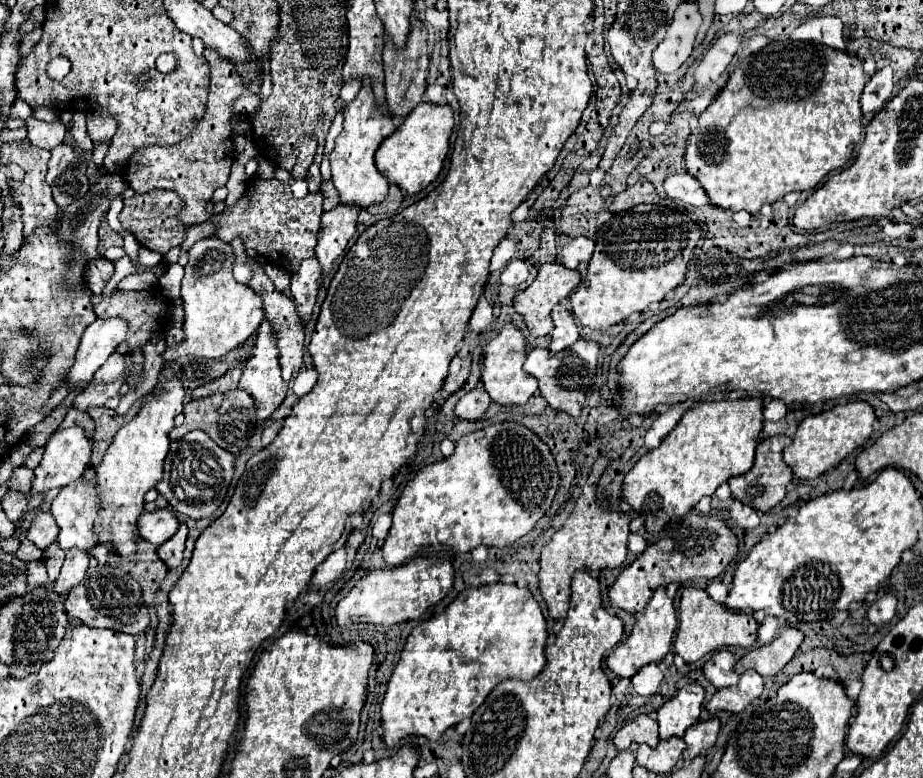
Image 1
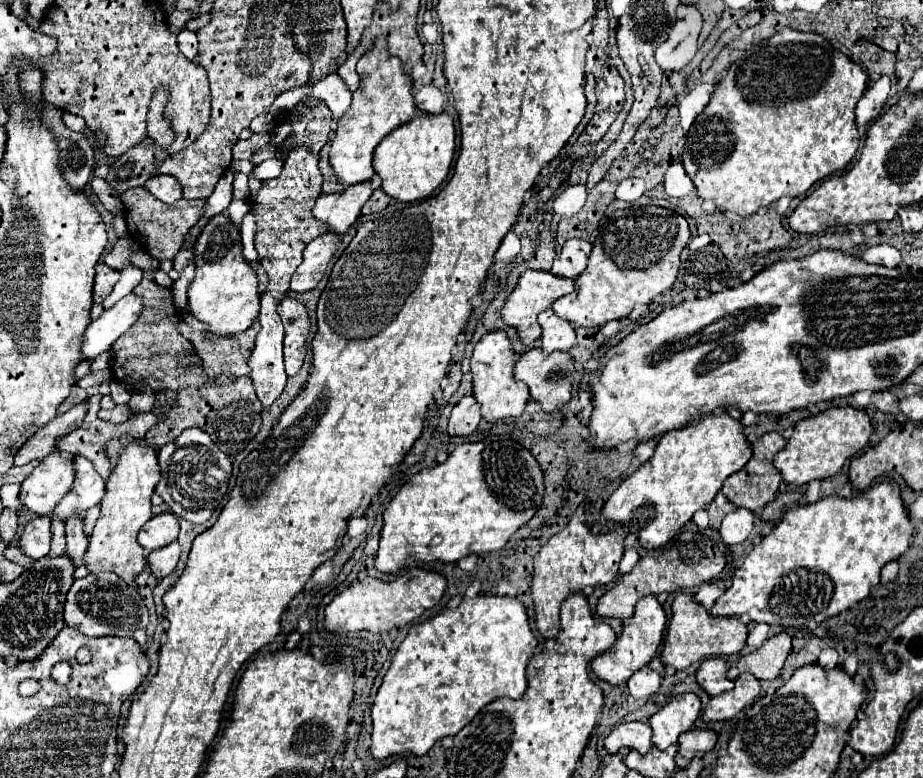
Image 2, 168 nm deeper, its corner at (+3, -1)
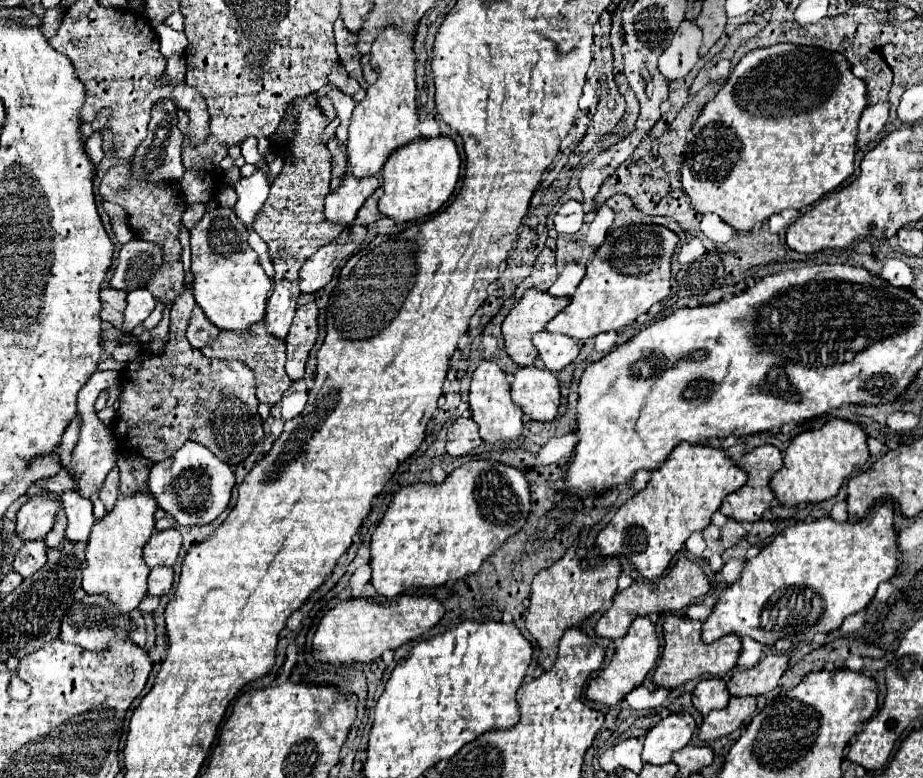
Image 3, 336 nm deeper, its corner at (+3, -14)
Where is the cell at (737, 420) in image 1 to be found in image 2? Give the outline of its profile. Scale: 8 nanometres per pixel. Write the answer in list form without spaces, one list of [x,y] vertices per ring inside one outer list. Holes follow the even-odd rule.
[[[722,412],[720,416],[706,414],[696,424],[666,432],[654,456],[612,492],[602,508],[602,516],[634,532],[640,546],[648,550],[662,548],[696,510],[706,508],[714,500],[724,480],[742,470],[750,458],[752,448],[740,418],[734,418],[730,412]]]

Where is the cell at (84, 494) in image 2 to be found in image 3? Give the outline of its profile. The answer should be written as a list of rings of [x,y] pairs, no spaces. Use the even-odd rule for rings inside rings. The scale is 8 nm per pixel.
[[[96,371],[92,375],[92,379],[82,387],[80,395],[77,397],[77,413],[80,417],[80,441],[74,449],[74,479],[78,481],[78,493],[82,497],[90,497],[92,493],[96,493],[102,485],[102,481],[106,479],[108,471],[116,465],[116,437],[112,433],[112,429],[108,429],[94,411],[94,403],[100,391],[112,387],[118,383],[118,373],[116,371]]]

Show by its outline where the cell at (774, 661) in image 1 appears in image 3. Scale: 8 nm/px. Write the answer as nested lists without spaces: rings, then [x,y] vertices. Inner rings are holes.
[[[766,655],[756,667],[734,673],[732,679],[728,681],[728,691],[730,695],[736,697],[764,695],[778,687],[778,681],[786,667],[788,667],[786,655]]]

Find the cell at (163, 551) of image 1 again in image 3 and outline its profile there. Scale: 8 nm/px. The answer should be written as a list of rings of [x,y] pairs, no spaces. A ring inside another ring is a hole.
[[[154,567],[148,575],[148,595],[162,597],[170,593],[174,583],[174,571],[170,567]]]

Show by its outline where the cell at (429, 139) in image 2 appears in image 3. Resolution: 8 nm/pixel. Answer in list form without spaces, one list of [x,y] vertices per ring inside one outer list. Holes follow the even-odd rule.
[[[444,135],[436,139],[416,139],[412,145],[408,143],[406,147],[400,147],[400,151],[394,153],[382,169],[384,195],[378,203],[380,213],[394,219],[394,223],[408,223],[436,213],[456,189],[460,163],[454,141]]]

